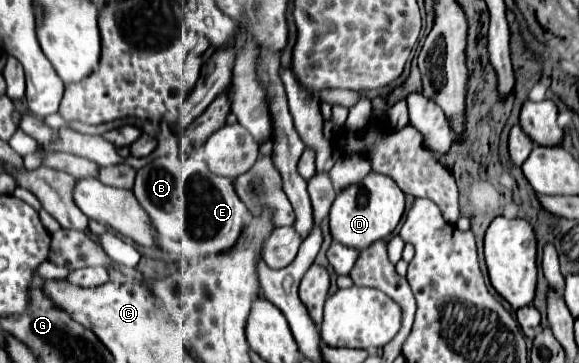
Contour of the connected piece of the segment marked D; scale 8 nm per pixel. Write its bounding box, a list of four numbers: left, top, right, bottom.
[330,172,404,250]

